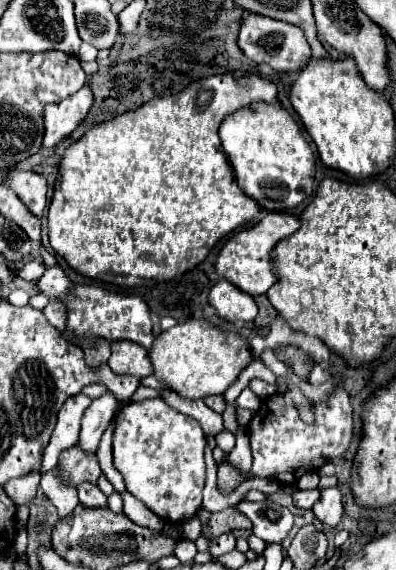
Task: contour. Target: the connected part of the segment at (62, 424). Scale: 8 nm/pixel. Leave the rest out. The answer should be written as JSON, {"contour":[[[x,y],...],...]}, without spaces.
{"contour":[[[78,393],[78,395],[72,395],[66,399],[62,409],[58,411],[58,423],[56,423],[56,429],[48,443],[48,449],[44,451],[40,475],[48,473],[56,467],[56,457],[64,449],[68,449],[68,445],[76,445],[78,433],[80,433],[80,419],[82,419],[86,407],[90,405],[90,401],[92,399],[86,397],[84,393]]]}

